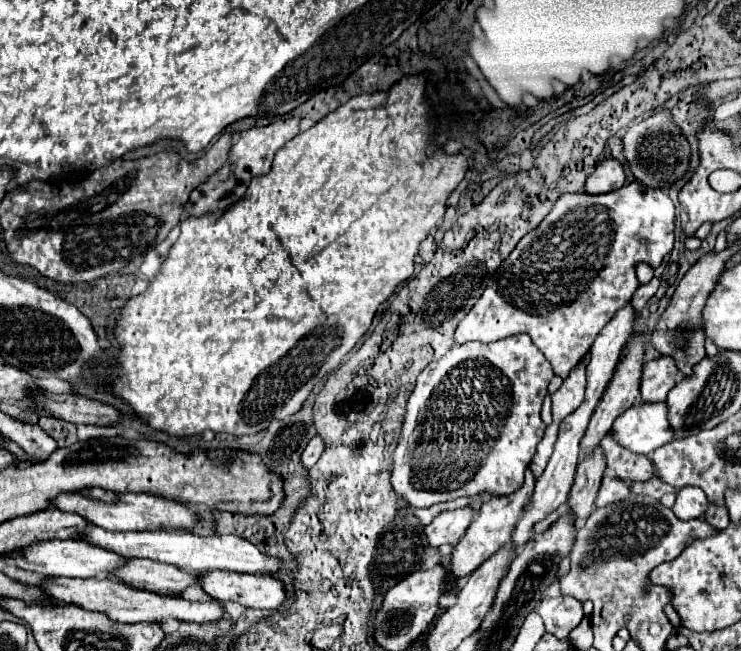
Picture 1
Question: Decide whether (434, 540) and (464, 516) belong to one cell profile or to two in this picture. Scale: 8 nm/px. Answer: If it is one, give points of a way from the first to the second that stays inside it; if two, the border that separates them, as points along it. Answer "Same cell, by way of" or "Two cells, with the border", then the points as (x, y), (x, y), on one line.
Same cell, by way of (447, 533)

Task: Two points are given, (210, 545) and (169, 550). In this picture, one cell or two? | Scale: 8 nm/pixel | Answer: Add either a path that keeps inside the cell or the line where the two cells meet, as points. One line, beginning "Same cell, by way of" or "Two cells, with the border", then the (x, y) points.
Same cell, by way of (188, 546)

